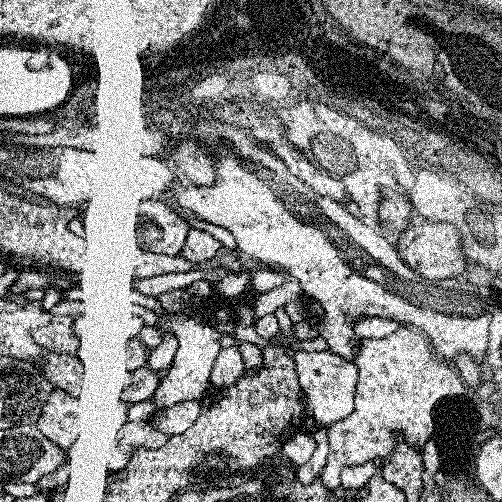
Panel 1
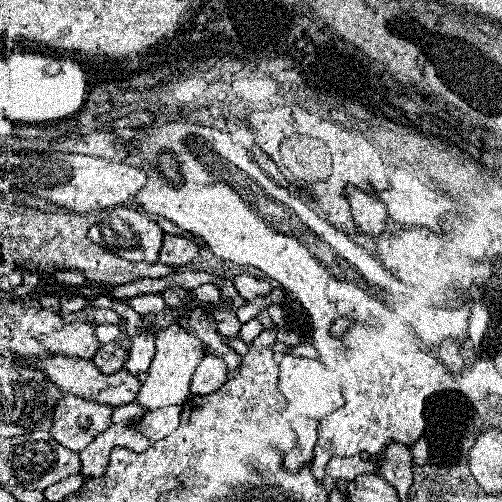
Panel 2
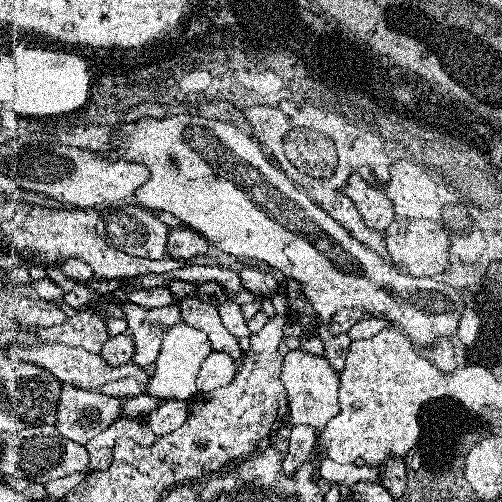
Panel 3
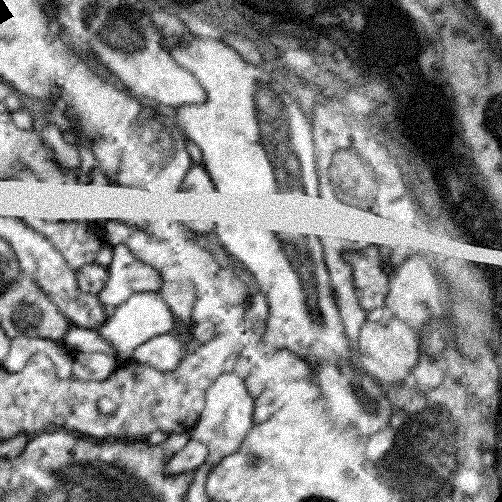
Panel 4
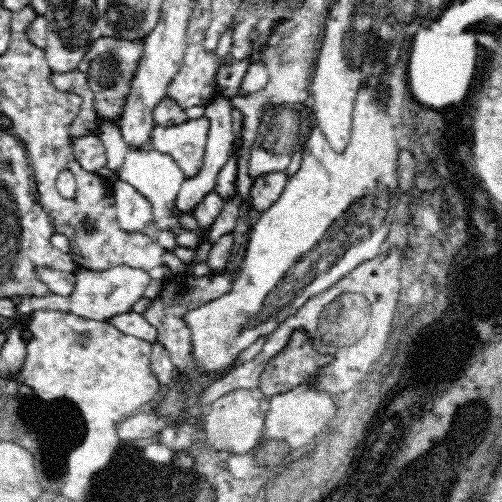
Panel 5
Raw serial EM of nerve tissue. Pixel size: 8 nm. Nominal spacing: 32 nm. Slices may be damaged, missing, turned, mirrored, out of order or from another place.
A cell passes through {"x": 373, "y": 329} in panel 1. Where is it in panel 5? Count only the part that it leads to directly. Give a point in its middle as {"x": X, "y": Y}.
{"x": 160, "y": 364}

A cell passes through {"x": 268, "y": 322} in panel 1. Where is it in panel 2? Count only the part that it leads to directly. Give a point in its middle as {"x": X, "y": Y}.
{"x": 249, "y": 332}

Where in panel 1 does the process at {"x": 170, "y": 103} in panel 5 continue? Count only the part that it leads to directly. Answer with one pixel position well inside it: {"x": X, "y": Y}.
{"x": 131, "y": 355}

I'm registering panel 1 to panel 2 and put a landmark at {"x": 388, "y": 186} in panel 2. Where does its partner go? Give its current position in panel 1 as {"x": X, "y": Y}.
{"x": 412, "y": 181}

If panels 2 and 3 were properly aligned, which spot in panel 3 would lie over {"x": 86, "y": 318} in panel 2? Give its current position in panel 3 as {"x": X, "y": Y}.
{"x": 91, "y": 312}

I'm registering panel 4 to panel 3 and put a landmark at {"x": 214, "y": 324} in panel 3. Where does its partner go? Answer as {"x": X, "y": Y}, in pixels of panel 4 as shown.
{"x": 184, "y": 308}

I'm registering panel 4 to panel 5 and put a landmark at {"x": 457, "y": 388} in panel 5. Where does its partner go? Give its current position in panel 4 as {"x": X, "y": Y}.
{"x": 465, "y": 113}

